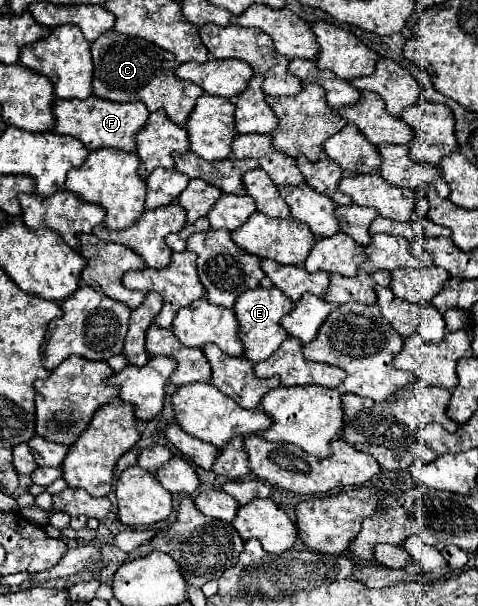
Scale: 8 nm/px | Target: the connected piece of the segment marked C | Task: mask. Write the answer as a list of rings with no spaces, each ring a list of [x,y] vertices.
[[[114,29],[102,33],[92,45],[92,59],[94,59],[94,79],[92,89],[94,95],[108,101],[142,101],[148,111],[164,109],[168,119],[176,125],[184,125],[186,117],[190,115],[196,99],[204,93],[198,85],[190,81],[182,81],[174,75],[176,59],[172,53],[144,41],[132,39],[122,35]]]

